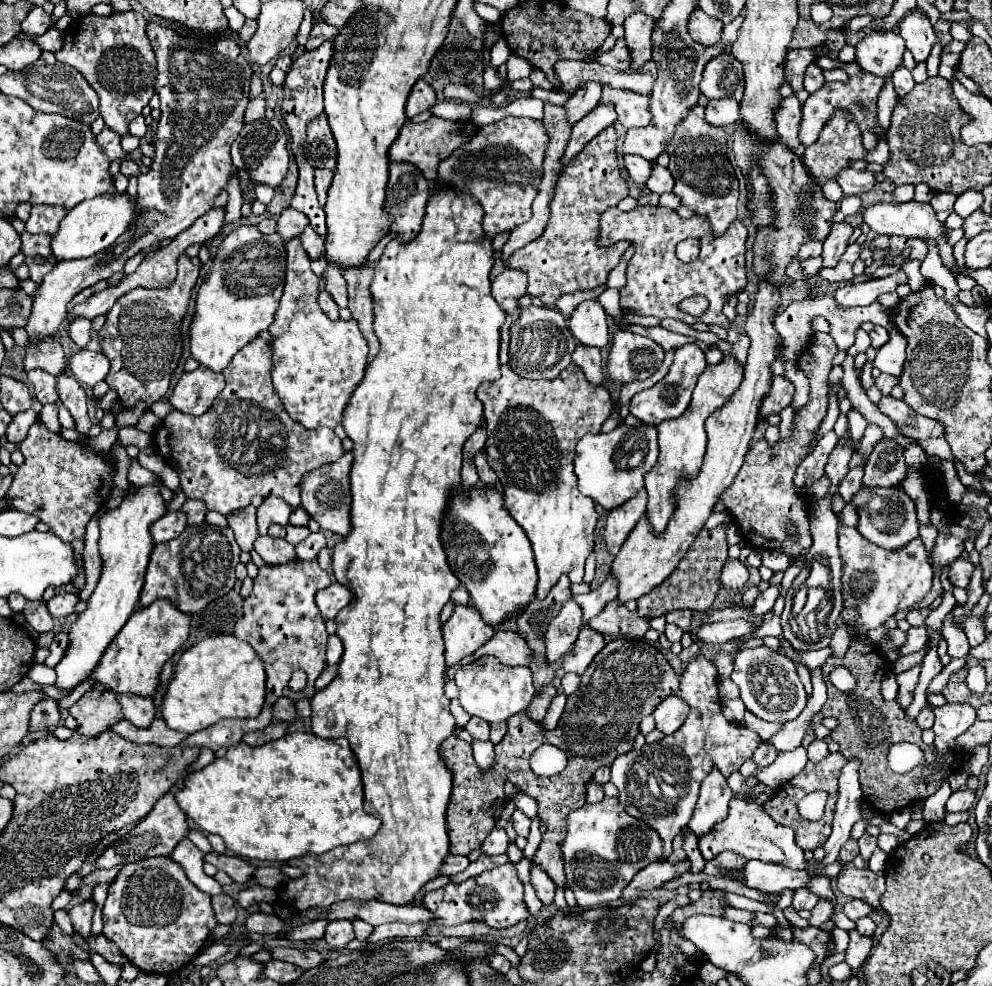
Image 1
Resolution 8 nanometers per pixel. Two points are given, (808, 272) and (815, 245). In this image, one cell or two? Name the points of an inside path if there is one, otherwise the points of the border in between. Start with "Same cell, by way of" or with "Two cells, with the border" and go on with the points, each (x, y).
Two cells, with the border (800, 260), (817, 257), (821, 255)

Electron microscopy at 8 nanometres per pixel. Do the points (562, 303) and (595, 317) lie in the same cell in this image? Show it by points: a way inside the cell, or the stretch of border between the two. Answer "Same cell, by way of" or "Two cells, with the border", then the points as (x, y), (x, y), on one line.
Two cells, with the border (568, 319), (570, 319), (571, 314), (573, 314), (573, 312), (577, 309), (577, 306), (579, 304), (582, 304), (587, 300), (598, 299)

